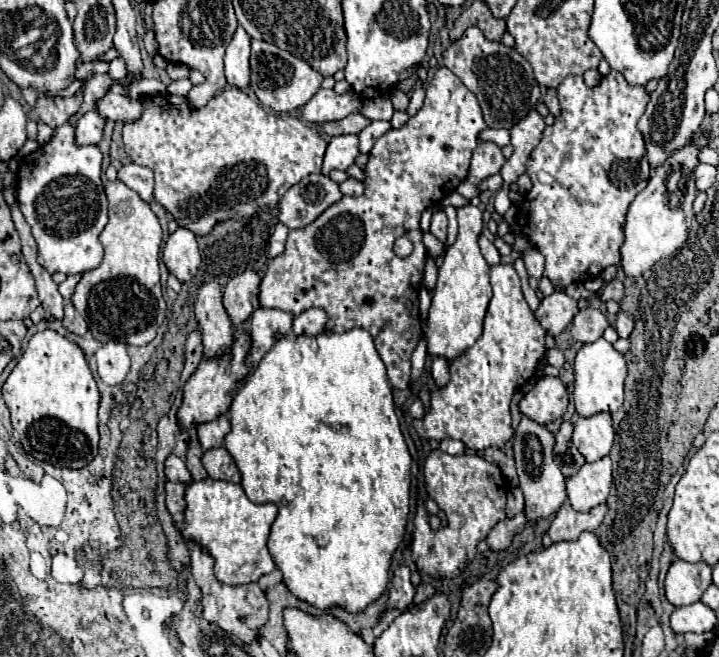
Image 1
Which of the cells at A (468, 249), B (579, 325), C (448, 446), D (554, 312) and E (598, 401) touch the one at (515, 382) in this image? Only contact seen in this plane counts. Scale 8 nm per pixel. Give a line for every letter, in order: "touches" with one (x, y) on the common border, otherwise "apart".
A: touches (484, 317)
B: apart
C: touches (454, 439)
D: touches (539, 322)
E: apart

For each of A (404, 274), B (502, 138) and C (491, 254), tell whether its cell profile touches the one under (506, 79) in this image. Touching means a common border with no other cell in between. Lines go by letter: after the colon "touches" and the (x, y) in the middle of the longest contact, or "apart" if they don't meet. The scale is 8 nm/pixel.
A: touches (469, 91)
B: touches (499, 128)
C: apart

